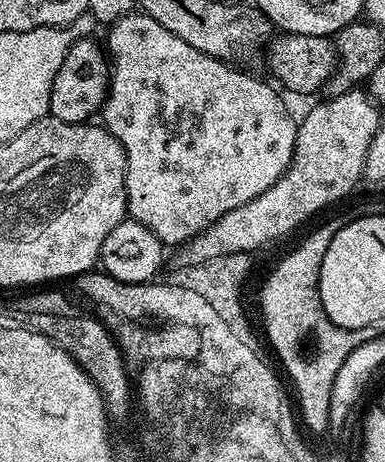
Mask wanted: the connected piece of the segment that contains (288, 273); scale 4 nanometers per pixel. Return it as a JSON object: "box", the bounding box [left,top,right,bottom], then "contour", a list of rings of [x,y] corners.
{"box":[259,220,369,433],"contour":[[[331,220],[315,228],[292,252],[275,264],[259,292],[259,308],[263,311],[263,328],[273,351],[279,355],[295,392],[299,395],[302,427],[311,432],[326,433],[330,426],[330,398],[333,382],[349,354],[369,339],[362,328],[342,328],[325,314],[319,293],[319,271],[325,250],[333,242],[340,221]]]}

